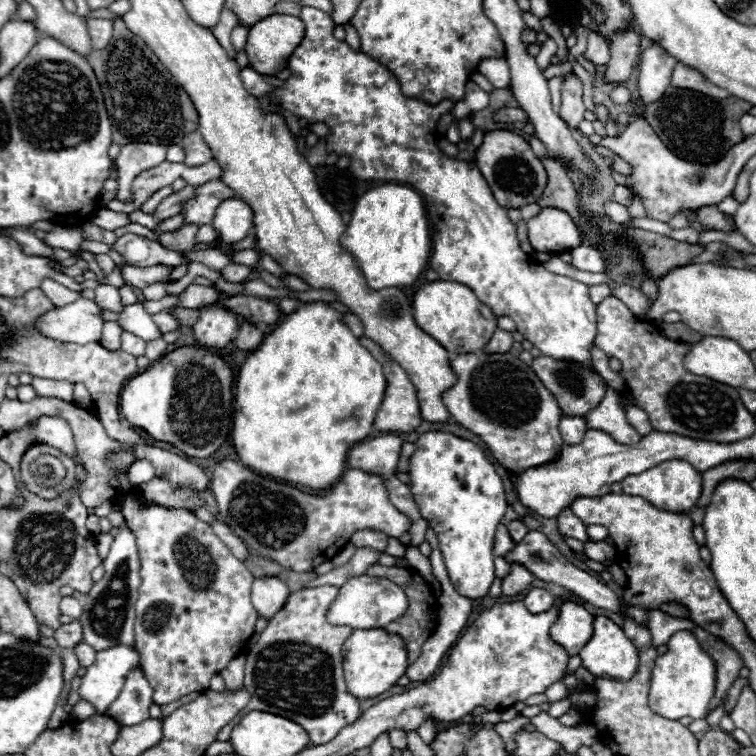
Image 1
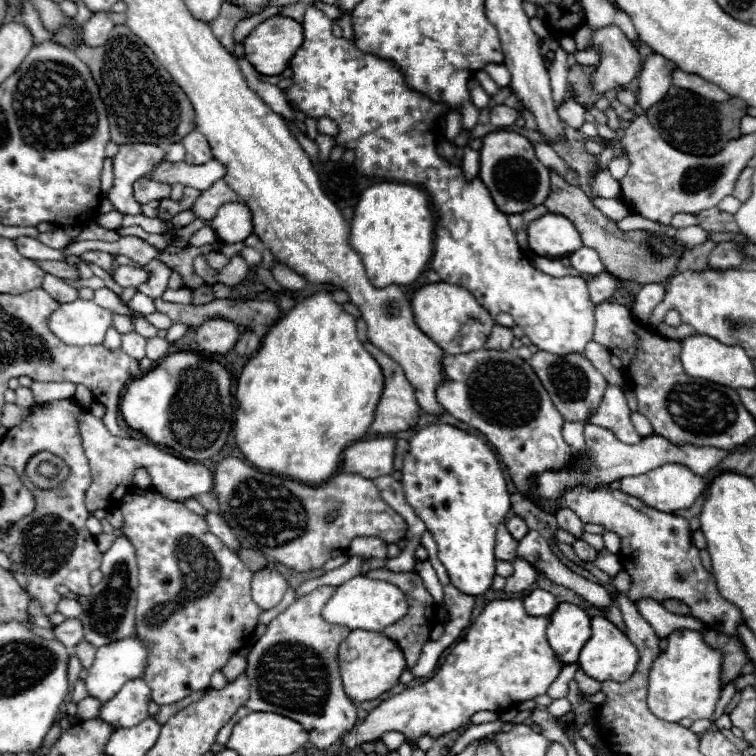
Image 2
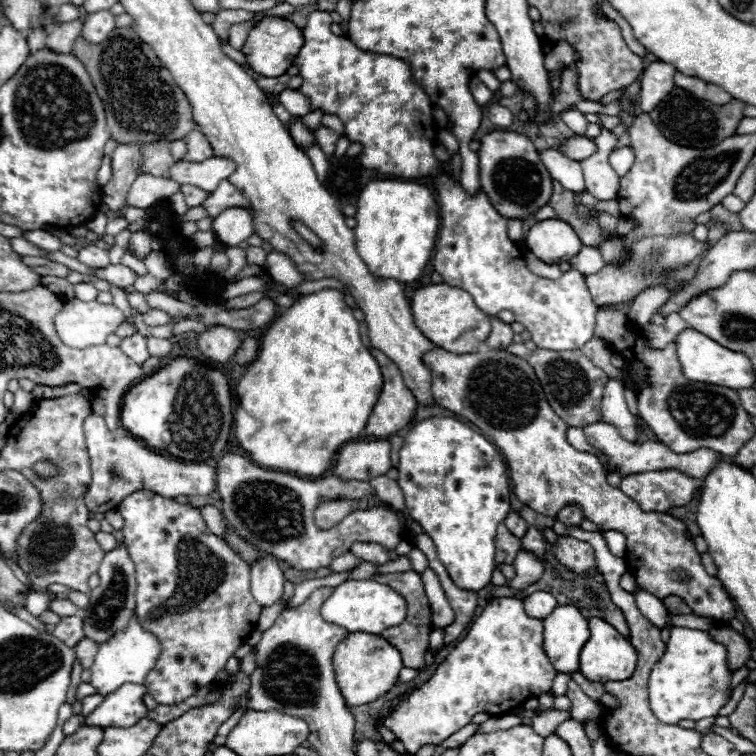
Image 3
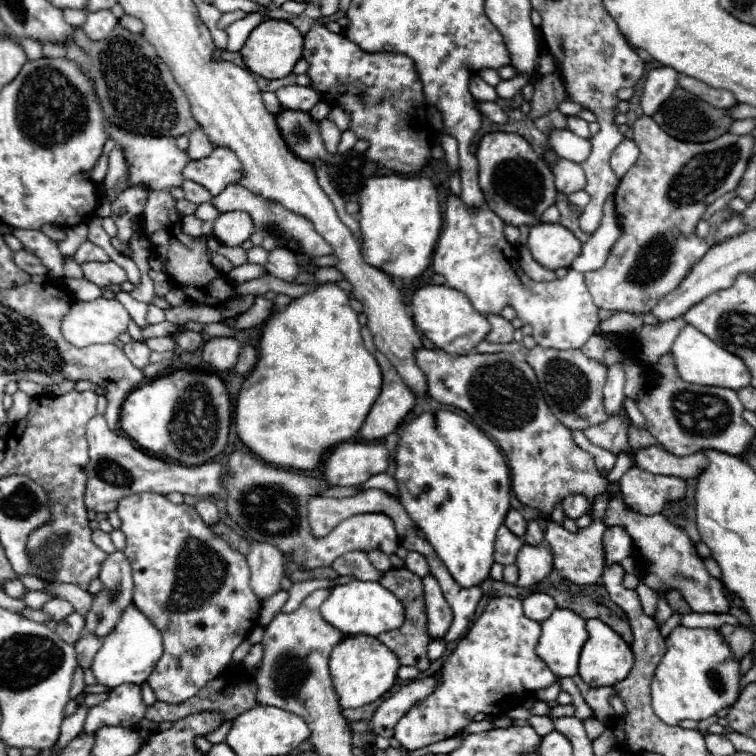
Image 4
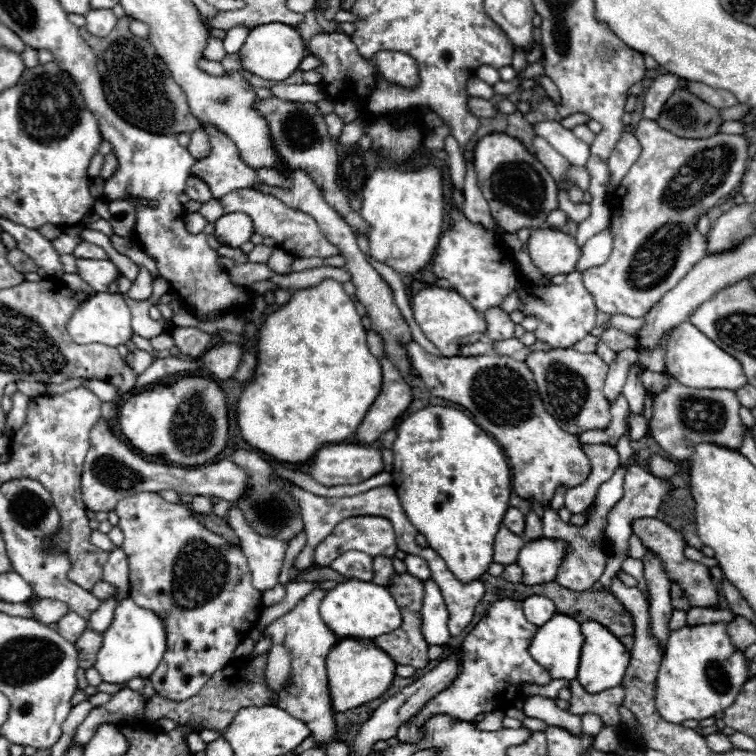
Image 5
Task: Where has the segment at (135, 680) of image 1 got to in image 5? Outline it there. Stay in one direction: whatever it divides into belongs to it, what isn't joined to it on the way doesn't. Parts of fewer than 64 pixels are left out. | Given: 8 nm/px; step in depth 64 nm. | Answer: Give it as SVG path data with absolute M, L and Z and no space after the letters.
M130 688L120 690L118 694L112 694L112 700L104 706L94 708L88 718L78 726L72 746L86 746L88 740L94 736L96 728L104 722L138 722L144 718L144 706L146 700L138 694L132 692Z

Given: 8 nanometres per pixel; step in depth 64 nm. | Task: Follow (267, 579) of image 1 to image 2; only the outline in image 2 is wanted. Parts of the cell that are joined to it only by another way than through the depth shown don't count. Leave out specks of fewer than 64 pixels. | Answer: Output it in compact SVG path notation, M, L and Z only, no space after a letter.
M264 568L252 574L252 598L262 610L270 610L278 606L286 588L288 582L274 568Z

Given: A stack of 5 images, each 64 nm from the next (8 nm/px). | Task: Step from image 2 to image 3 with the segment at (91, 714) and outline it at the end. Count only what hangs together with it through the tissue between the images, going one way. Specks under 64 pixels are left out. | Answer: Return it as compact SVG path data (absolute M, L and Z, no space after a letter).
M94 694L94 696L86 696L84 700L82 700L82 716L86 718L100 702L104 700L104 696L102 694Z

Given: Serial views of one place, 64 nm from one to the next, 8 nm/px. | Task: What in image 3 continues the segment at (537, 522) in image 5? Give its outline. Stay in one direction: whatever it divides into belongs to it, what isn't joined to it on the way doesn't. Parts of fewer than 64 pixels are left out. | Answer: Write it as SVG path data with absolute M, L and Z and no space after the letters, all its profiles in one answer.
M534 526L528 528L528 532L522 536L522 550L530 550L534 554L538 554L542 560L546 560L546 552L548 552L548 542L542 536L542 532Z

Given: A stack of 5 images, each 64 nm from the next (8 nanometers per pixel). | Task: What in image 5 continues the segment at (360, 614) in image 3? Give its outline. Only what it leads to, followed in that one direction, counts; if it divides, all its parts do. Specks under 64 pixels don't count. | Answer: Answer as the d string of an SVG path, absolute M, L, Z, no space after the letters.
M350 580L342 582L336 588L326 592L326 598L322 600L320 606L322 620L338 638L378 638L382 634L388 634L396 630L402 624L400 608L394 602L392 594L372 582L362 582L362 580Z

